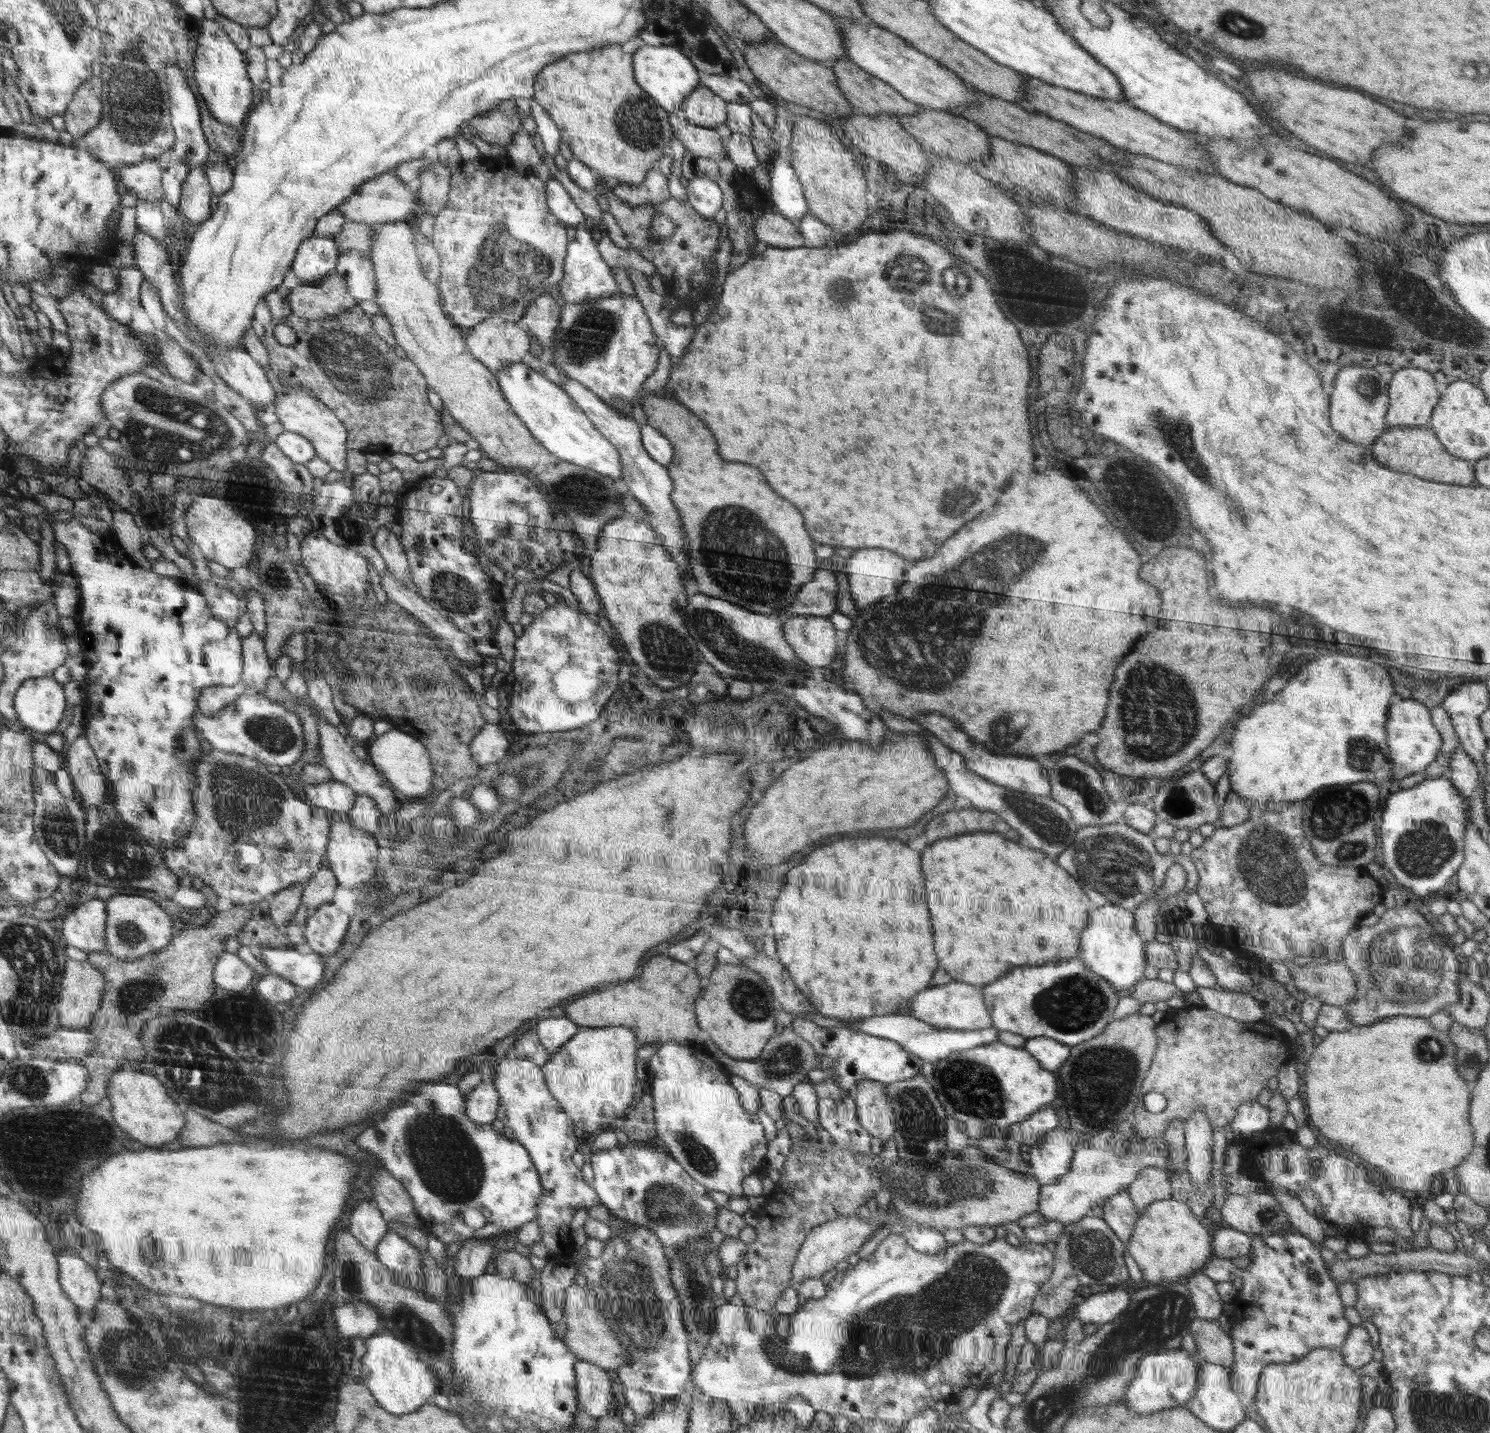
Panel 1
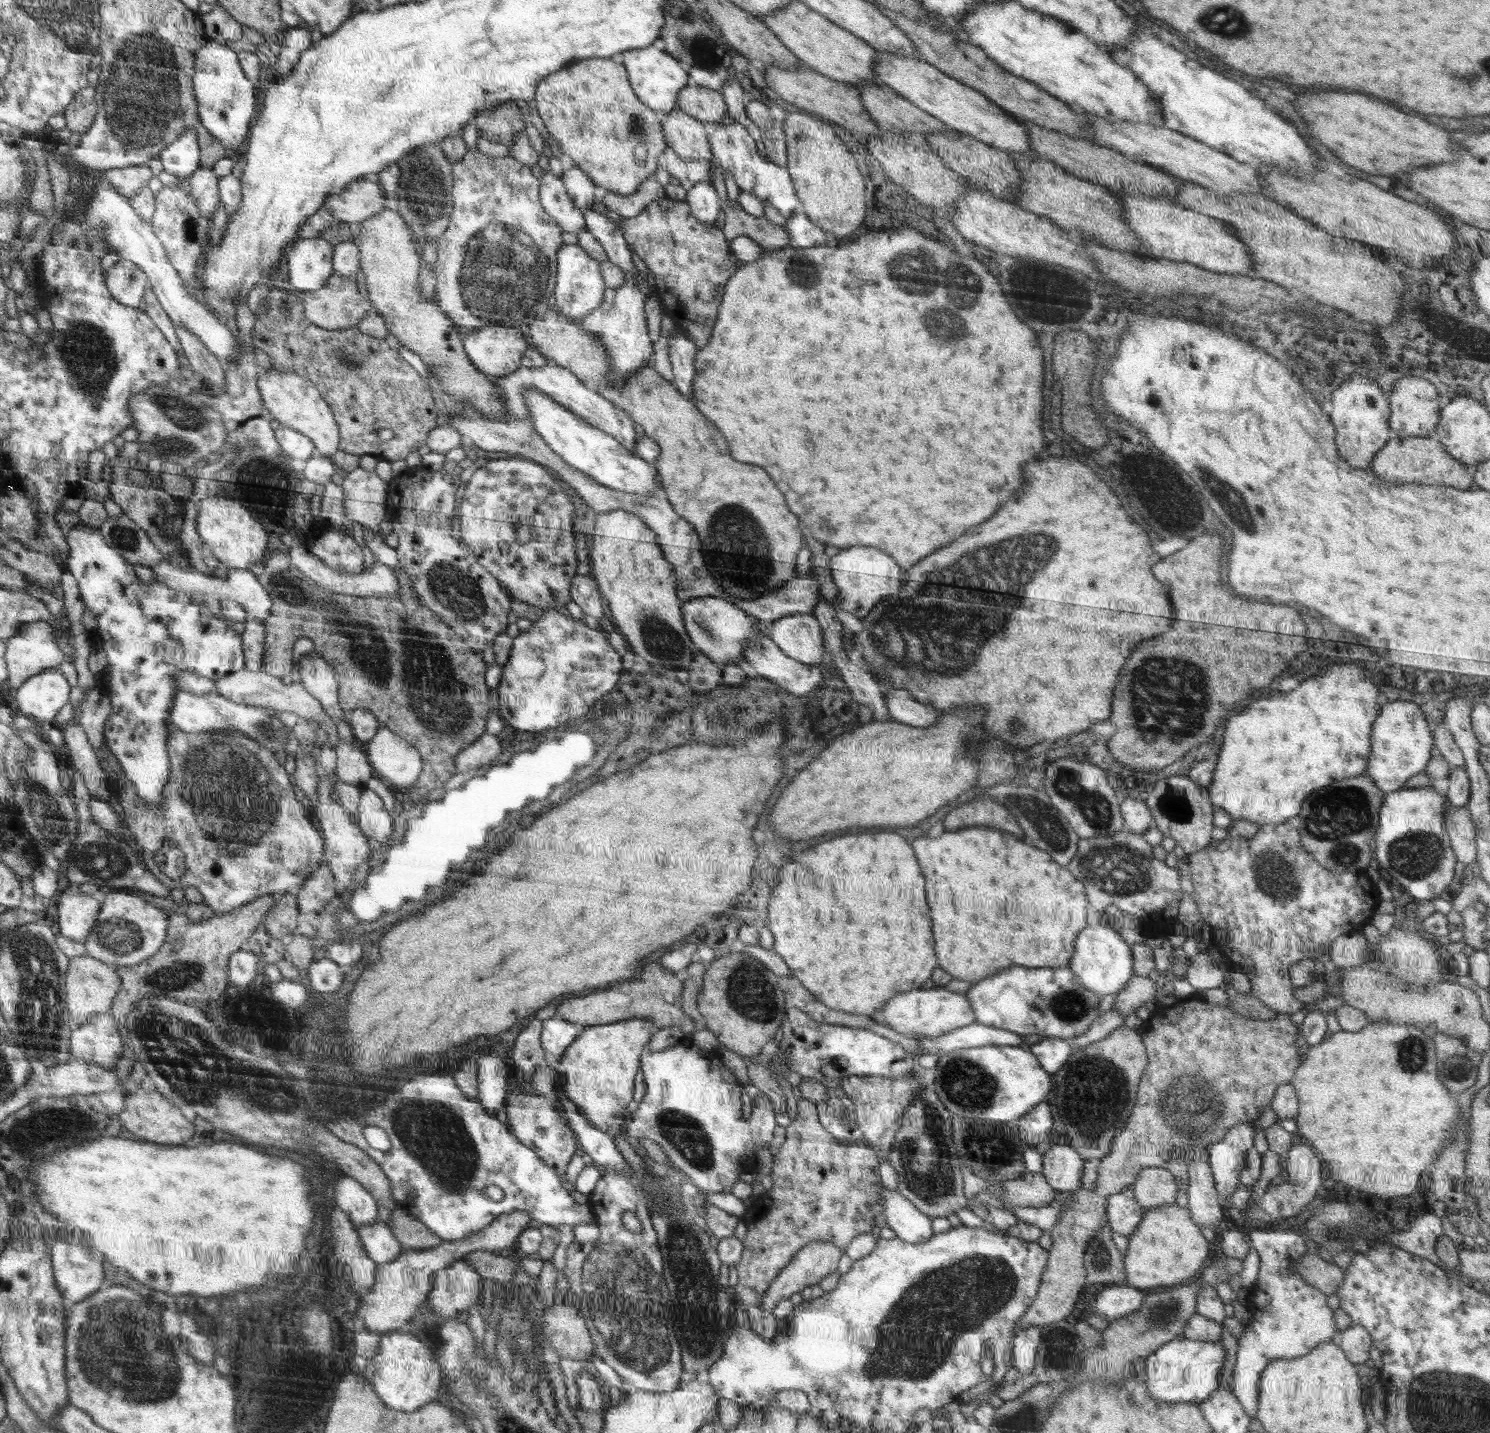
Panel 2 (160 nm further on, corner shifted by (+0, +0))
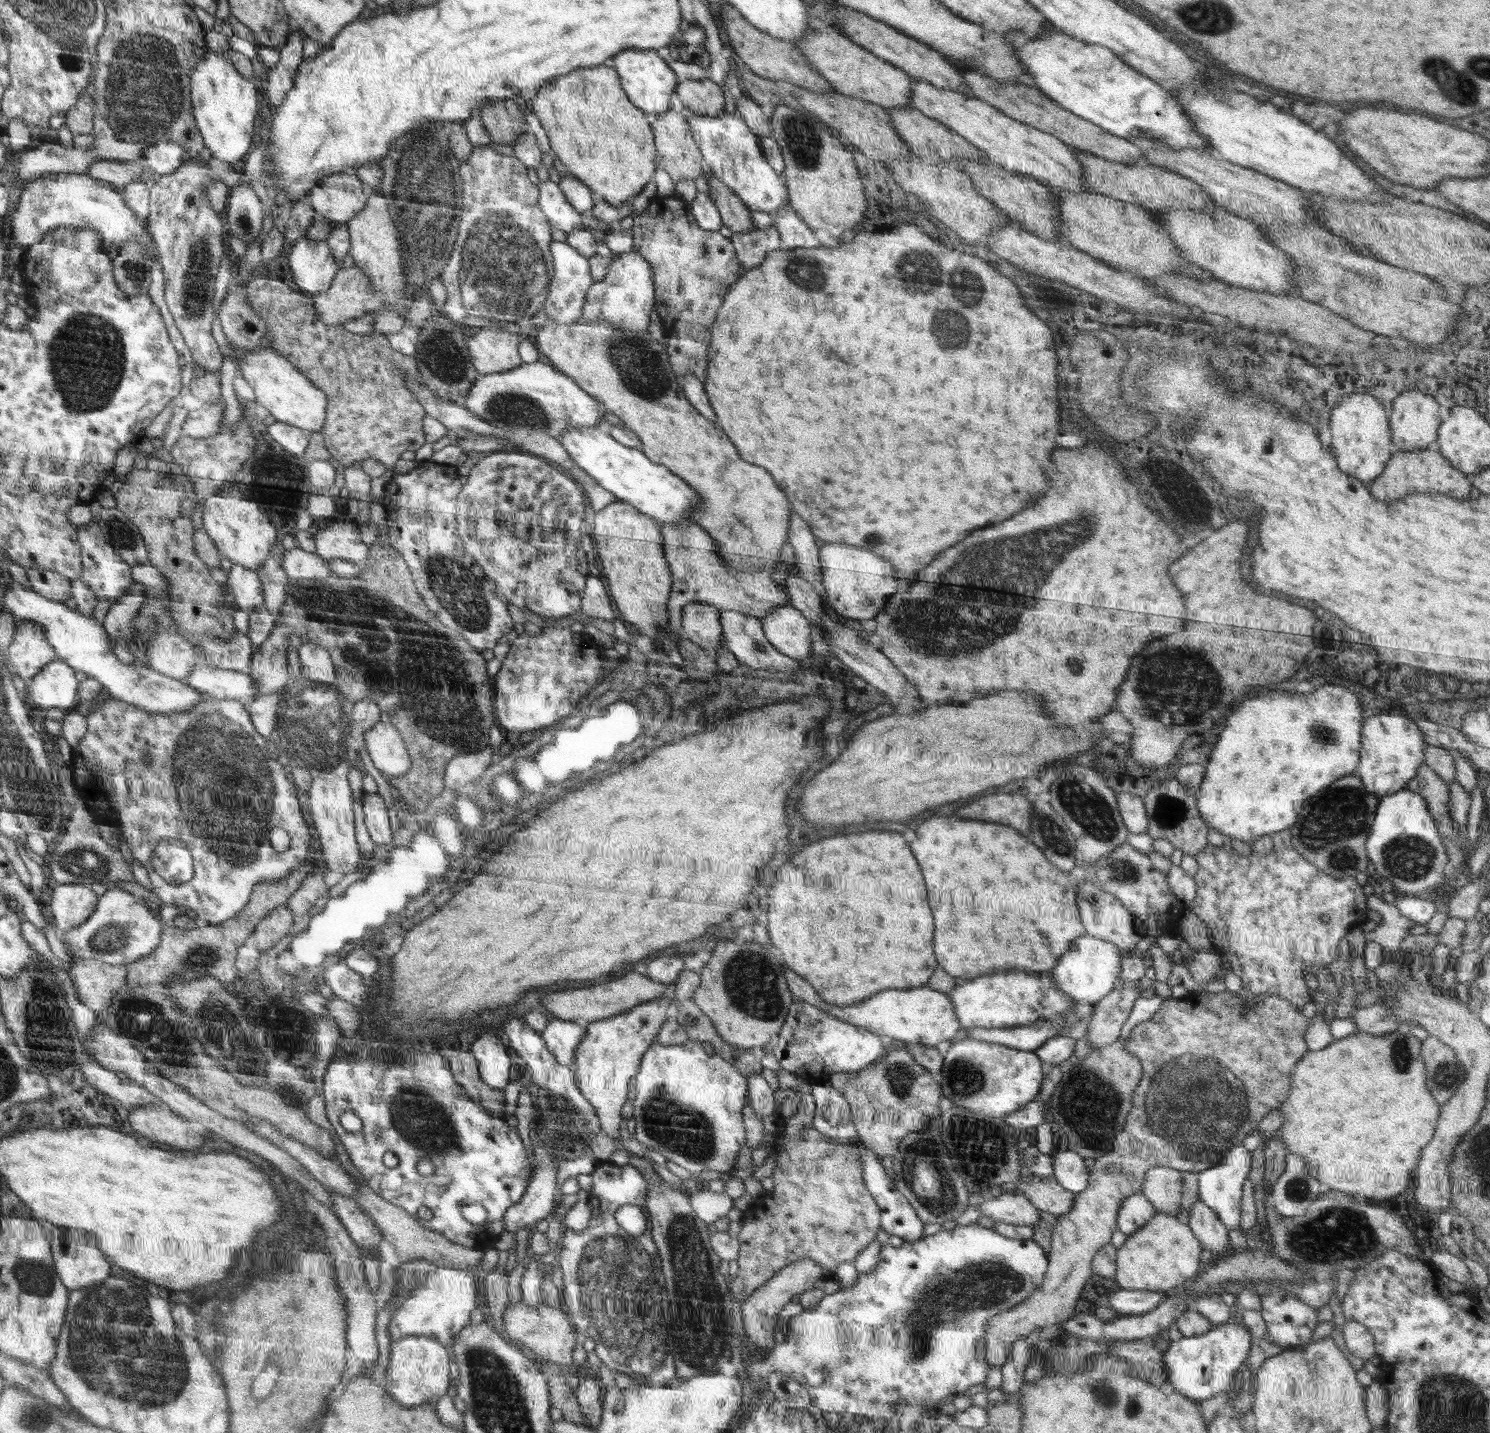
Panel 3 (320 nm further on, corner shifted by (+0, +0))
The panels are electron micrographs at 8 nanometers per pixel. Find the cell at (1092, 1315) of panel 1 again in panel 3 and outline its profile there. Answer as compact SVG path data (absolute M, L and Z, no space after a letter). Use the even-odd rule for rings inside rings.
M1118 1290L1110 1296L1110 1306L1121 1316L1141 1315L1154 1310L1165 1298L1161 1291Z

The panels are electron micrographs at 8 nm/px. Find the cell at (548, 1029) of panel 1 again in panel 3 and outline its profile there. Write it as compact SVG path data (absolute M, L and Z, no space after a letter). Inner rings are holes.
M555 1018L550 1020L546 1028L540 1032L548 1051L555 1060L566 1067L574 1068L574 1053L585 1034L585 1024L577 1021Z

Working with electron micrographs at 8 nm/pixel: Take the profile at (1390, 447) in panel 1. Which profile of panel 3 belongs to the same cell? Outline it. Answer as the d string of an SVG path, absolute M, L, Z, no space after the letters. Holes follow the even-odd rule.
M1433 442L1424 450L1409 450L1408 452L1393 451L1388 459L1384 470L1368 486L1370 494L1380 502L1394 502L1412 496L1413 494L1447 494L1458 500L1469 499L1470 489L1472 488L1472 476L1468 476L1456 470L1440 454L1439 445Z

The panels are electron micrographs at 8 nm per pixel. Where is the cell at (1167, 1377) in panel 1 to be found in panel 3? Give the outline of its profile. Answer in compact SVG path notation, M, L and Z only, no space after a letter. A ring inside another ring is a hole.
M1228 1322L1214 1325L1204 1334L1167 1342L1162 1350L1167 1370L1167 1384L1170 1386L1167 1391L1201 1401L1220 1392L1229 1391L1230 1384L1234 1382L1234 1372L1247 1360L1250 1340L1250 1332L1242 1323Z

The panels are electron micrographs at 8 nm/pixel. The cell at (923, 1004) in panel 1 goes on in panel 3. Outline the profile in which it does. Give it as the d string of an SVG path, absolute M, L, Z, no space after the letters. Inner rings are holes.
M788 970L788 982L792 982L792 994L796 994L795 999L812 1003L812 1006L819 1007L832 1017L865 1028L885 1040L897 1039L904 1043L916 1045L923 1043L925 1046L942 1048L961 1028L948 993L934 990L926 985L912 990L884 990L858 1004L838 1006L822 1000L814 992L814 988L806 980L796 976L792 970Z

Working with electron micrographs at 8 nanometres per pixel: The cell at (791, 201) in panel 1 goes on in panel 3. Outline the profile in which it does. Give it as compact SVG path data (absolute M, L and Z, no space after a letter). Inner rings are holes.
M686 113L686 122L693 139L698 144L705 168L714 178L724 183L751 212L767 212L771 214L784 203L789 203L786 183L774 172L764 160L758 137L742 120L734 116L698 116Z

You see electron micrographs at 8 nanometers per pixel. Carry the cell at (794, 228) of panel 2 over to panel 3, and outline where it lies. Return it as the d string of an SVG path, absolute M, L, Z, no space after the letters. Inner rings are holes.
M784 203L776 210L773 221L780 237L780 250L821 246L814 235L815 230L804 223L802 218L793 211L790 203Z

